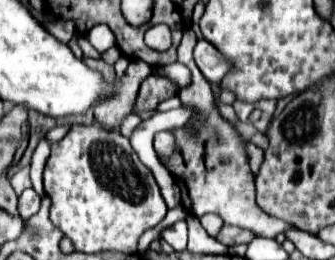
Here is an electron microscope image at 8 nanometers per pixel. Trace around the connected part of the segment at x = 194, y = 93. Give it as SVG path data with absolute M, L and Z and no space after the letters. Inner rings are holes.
M187 29L183 33L181 45L177 49L177 61L183 63L191 71L191 81L187 87L179 91L179 97L183 105L193 105L195 111L205 111L209 115L207 123L199 127L199 137L189 139L181 129L175 129L175 139L177 139L177 151L173 153L169 161L169 171L177 179L181 187L181 201L183 207L189 209L189 213L201 217L205 213L215 213L223 219L227 225L235 225L241 229L249 229L255 233L255 237L275 237L277 233L283 233L289 225L281 219L275 219L259 209L255 203L255 185L253 185L253 173L247 163L247 155L243 149L243 141L237 129L229 125L219 113L215 113L213 107L213 91L209 81L203 77L195 61L193 61L193 47L197 43L195 31ZM187 189L187 191L185 191Z

